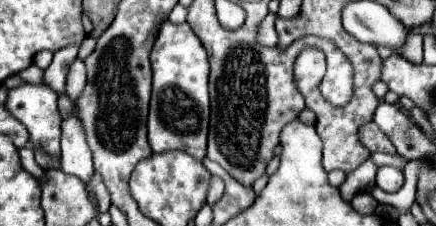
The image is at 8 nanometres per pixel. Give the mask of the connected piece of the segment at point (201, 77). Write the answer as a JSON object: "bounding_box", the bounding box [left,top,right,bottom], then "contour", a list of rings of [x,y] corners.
{"bounding_box":[149,21,209,159],"contour":[[[165,21],[159,29],[151,51],[153,67],[153,95],[149,107],[149,145],[155,153],[169,149],[183,149],[189,155],[203,159],[207,149],[209,129],[209,63],[207,51],[195,37],[187,23],[173,25]]]}

